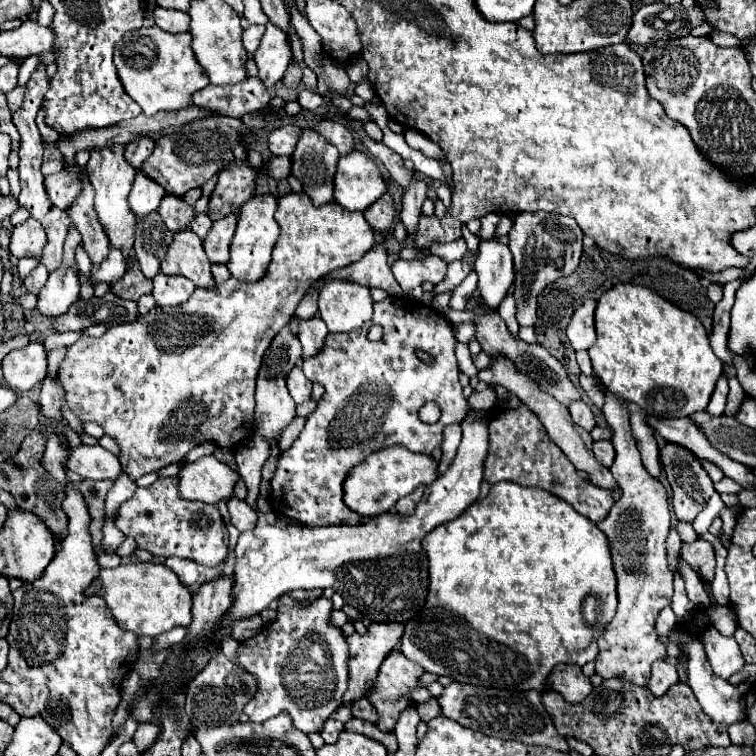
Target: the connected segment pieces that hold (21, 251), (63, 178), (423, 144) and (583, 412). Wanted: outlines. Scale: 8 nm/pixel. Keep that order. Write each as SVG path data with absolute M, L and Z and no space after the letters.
M29 217L23 223L13 227L9 251L17 259L21 259L21 257L41 257L41 249L47 243L45 237L47 235L45 235L41 223L37 223L35 219Z
M59 171L45 177L45 191L57 209L67 209L81 193L81 181L75 173Z
M407 129L405 133L403 133L403 137L405 137L405 141L413 147L413 149L417 149L417 151L421 151L423 155L427 155L427 157L431 157L431 159L445 159L445 155L443 155L443 151L439 149L439 145L435 145L429 137L425 137L423 133L419 133L419 131L415 131L415 129Z
M583 399L569 403L569 413L571 413L573 421L575 421L579 427L583 427L583 429L587 429L587 431L591 431L591 429L595 427L593 413L591 413L589 405L587 405Z

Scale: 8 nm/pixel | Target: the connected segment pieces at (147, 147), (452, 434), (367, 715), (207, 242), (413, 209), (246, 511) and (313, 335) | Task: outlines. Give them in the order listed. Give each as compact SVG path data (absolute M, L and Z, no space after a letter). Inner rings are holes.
M141 137L141 139L137 139L137 141L131 141L129 145L127 145L127 149L125 149L125 159L129 159L129 163L135 167L135 169L139 169L141 167L141 163L151 155L151 151L153 151L153 139L149 139L149 137Z
M454 423L445 427L442 442L442 458L438 465L438 475L442 475L454 459L462 438L460 423Z
M361 697L359 701L353 703L353 717L359 717L369 723L377 723L377 711L373 709L373 705L365 697Z
M227 215L211 225L211 231L203 239L203 249L211 263L229 261L229 245L235 235L235 223L237 223L237 215Z
M413 175L409 187L405 189L403 209L401 209L401 221L405 223L409 235L417 227L417 221L419 221L419 215L421 215L421 205L425 201L425 197L427 197L427 185L425 185L425 181L419 179L417 175Z
M237 497L227 501L227 511L229 511L229 521L239 531L251 531L257 523L257 513L245 501L241 501Z
M319 317L301 321L301 333L299 333L299 341L303 345L303 359L317 355L317 351L321 351L323 343L325 343L325 335L329 335L329 329L325 327L325 323Z

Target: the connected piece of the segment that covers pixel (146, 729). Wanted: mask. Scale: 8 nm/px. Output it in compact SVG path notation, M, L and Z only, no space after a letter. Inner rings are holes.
M151 723L139 724L134 734L134 742L140 753L146 751L158 739L161 733L160 727Z

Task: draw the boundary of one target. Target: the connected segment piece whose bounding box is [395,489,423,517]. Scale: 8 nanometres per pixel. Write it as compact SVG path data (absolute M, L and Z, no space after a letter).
M417 489L415 493L411 493L411 495L407 495L407 497L403 497L397 505L395 505L395 511L399 513L399 515L405 515L405 517L409 517L409 515L413 515L413 511L415 511L415 505L421 501L421 497L423 497L423 489Z

